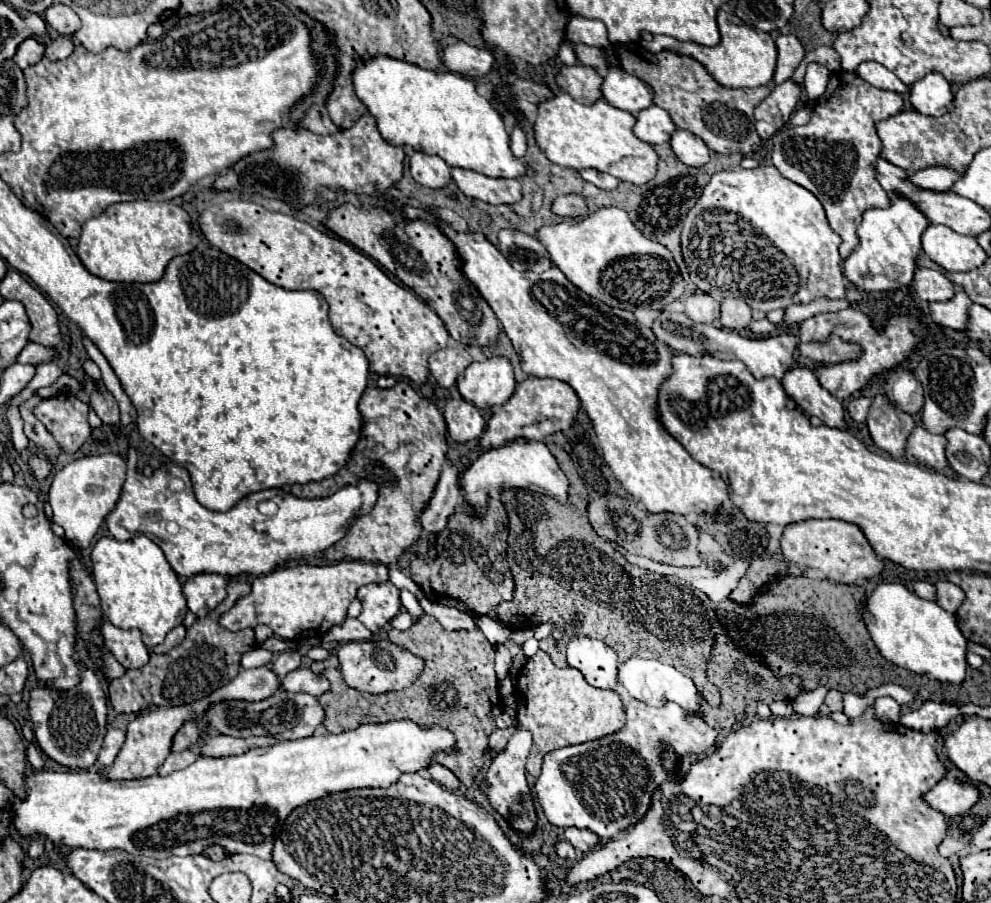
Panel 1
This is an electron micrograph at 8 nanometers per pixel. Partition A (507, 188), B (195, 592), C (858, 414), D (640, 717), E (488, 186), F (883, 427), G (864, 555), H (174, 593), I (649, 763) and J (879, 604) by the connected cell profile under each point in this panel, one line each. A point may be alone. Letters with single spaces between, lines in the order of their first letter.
A E
B
C
D I
F
G
H
J

